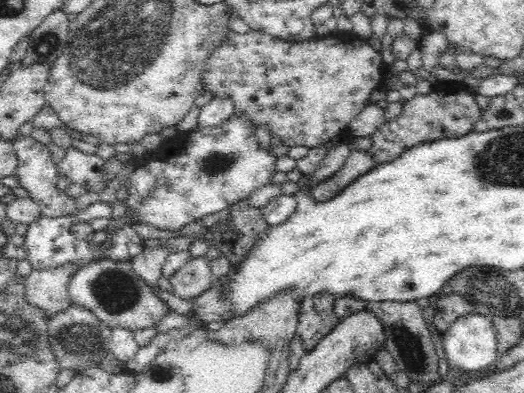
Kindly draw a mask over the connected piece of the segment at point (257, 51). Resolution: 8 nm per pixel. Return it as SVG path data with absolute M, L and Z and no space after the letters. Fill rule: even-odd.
M251 30L248 34L238 34L230 32L228 40L224 40L214 52L210 53L206 58L206 72L202 74L202 83L204 83L205 92L212 92L213 98L229 98L233 100L235 112L244 114L241 120L247 120L250 128L260 128L266 126L273 136L278 136L282 145L288 147L305 146L309 150L315 147L320 147L328 143L332 138L339 137L348 131L348 125L369 101L369 95L374 92L374 89L384 87L384 75L386 68L382 60L382 52L378 52L378 48L372 48L368 44L367 39L358 38L354 34L334 33L327 36L316 37L300 43L291 44L290 41L284 41L280 38L275 38L270 34L262 31Z

